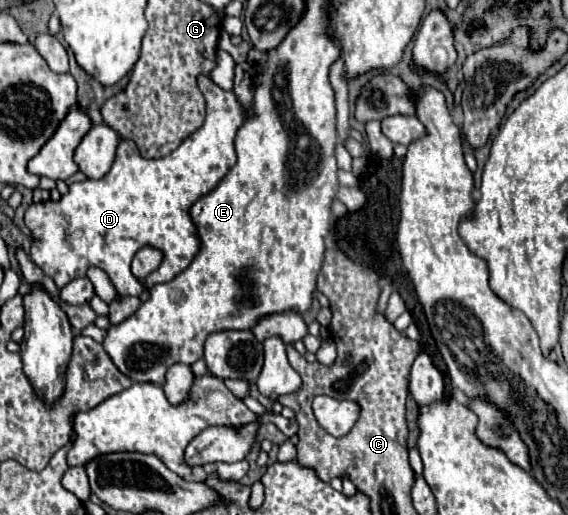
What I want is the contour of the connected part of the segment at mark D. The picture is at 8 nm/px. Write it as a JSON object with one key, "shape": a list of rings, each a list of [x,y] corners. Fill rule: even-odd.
{"shape":[[[199,76],[197,82],[206,101],[204,124],[175,152],[159,160],[149,160],[137,152],[135,142],[123,140],[117,146],[113,168],[103,178],[75,182],[69,186],[69,192],[61,196],[61,200],[57,202],[47,200],[41,204],[31,204],[27,208],[25,224],[33,236],[31,258],[49,278],[53,278],[57,288],[63,288],[71,280],[85,276],[87,268],[97,266],[103,272],[107,272],[119,296],[127,296],[127,294],[139,296],[143,286],[131,274],[131,260],[137,254],[137,250],[141,250],[143,246],[153,246],[163,252],[163,262],[155,270],[155,284],[173,280],[173,276],[177,276],[191,264],[193,256],[199,250],[199,238],[195,236],[195,226],[191,224],[189,208],[201,196],[209,194],[223,180],[223,176],[227,174],[227,168],[235,164],[233,140],[237,130],[247,119],[248,110],[252,107],[252,105],[247,108],[241,106],[233,91],[224,91],[207,76]]]}

